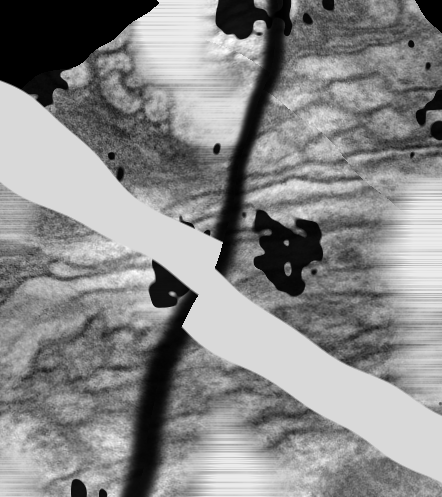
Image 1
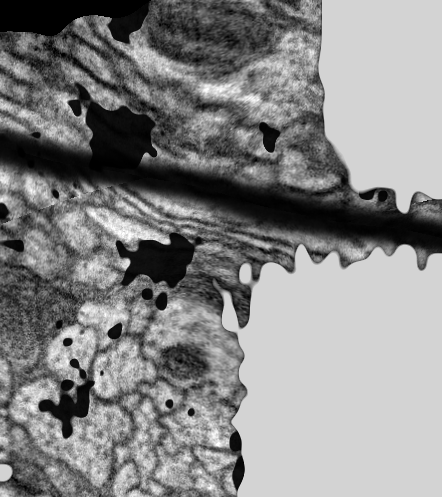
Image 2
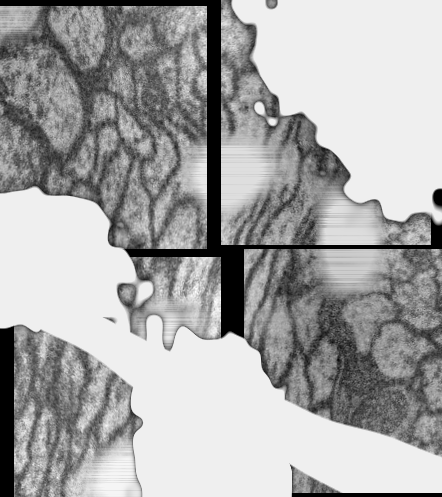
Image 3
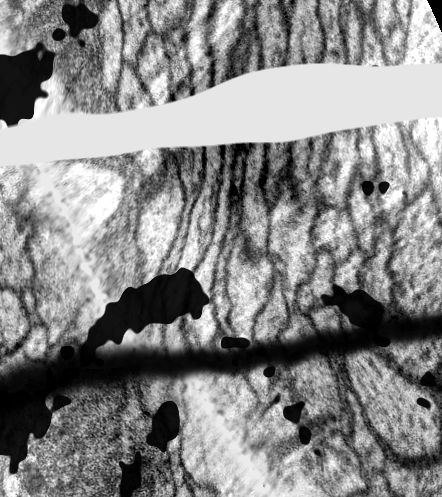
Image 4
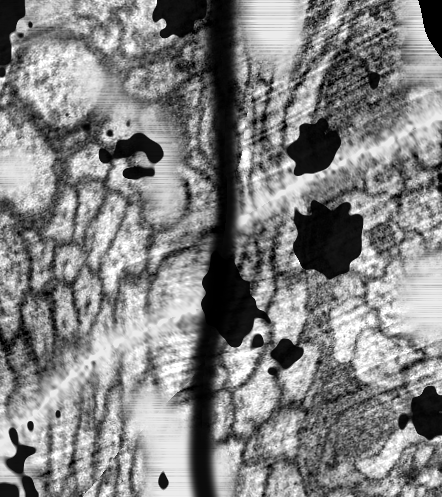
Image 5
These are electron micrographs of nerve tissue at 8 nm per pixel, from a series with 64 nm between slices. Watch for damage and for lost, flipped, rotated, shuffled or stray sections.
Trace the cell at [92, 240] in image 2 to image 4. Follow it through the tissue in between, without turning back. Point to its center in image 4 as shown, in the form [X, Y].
[132, 5]

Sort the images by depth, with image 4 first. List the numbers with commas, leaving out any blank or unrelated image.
4, 1, 3, 5, 2

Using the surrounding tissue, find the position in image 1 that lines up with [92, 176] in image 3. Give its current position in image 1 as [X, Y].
[199, 413]

